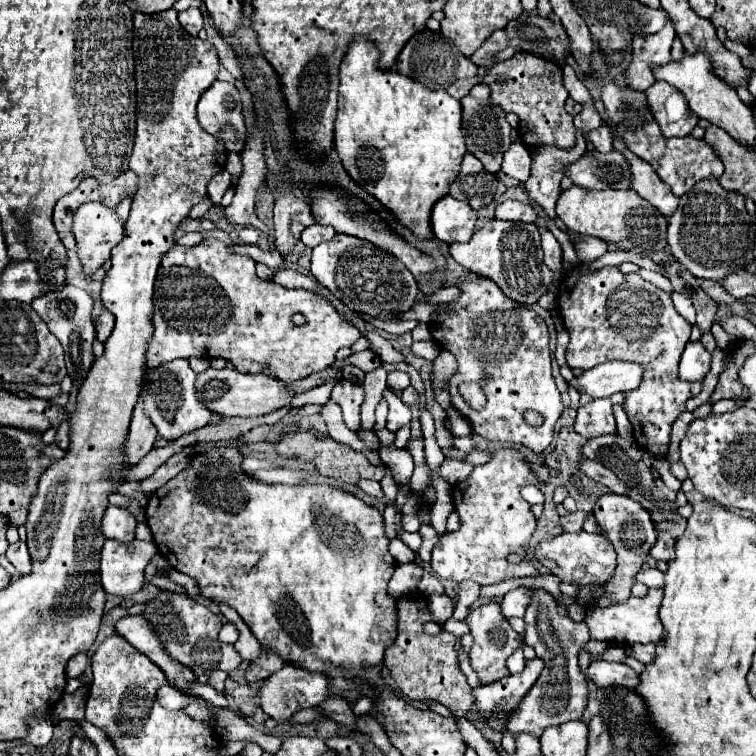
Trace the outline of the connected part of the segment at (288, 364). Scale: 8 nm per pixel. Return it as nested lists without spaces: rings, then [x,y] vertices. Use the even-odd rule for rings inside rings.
[[[205,239],[203,243],[193,245],[193,247],[185,247],[185,245],[175,243],[175,245],[163,255],[161,265],[159,265],[159,271],[157,271],[157,279],[155,279],[153,307],[155,307],[155,309],[153,309],[153,319],[151,319],[151,321],[153,321],[153,329],[155,329],[155,331],[153,331],[153,337],[151,337],[149,343],[147,343],[147,365],[149,365],[149,367],[159,367],[161,363],[173,361],[173,359],[179,359],[179,357],[187,357],[187,359],[189,359],[189,357],[203,357],[203,359],[221,357],[221,359],[231,361],[231,363],[235,365],[235,369],[241,371],[241,373],[259,373],[261,369],[269,369],[269,371],[275,373],[283,383],[293,383],[293,381],[297,381],[297,379],[309,377],[311,373],[317,373],[317,371],[327,369],[327,367],[335,361],[335,353],[337,353],[341,347],[351,347],[351,345],[359,339],[359,335],[361,335],[357,327],[349,325],[347,321],[343,321],[343,319],[337,315],[335,307],[333,307],[327,299],[323,299],[323,297],[319,297],[319,295],[315,295],[315,293],[311,293],[311,291],[305,291],[305,289],[285,289],[285,287],[277,285],[277,283],[271,281],[271,279],[269,279],[269,281],[259,279],[259,277],[255,275],[255,261],[253,261],[253,259],[229,251],[229,245],[225,245],[223,241],[217,241],[217,239]],[[295,313],[305,315],[305,323],[303,323],[303,325],[293,325],[293,323],[291,323],[291,317],[293,317]]]

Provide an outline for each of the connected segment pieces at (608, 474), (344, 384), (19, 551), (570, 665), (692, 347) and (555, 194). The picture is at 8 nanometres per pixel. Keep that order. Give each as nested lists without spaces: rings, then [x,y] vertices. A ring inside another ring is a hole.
[[[590,459],[583,460],[580,467],[585,475],[589,475],[591,479],[607,485],[613,493],[627,493],[627,495],[629,495],[631,489],[629,489],[611,469],[607,469],[607,467],[591,467]]]
[[[341,379],[335,383],[331,399],[343,409],[343,421],[351,431],[359,431],[359,409],[365,401],[365,389],[359,383]]]
[[[17,541],[17,543],[9,545],[7,559],[15,565],[19,575],[27,575],[31,571],[31,559],[29,559],[29,551],[27,551],[27,543],[25,541]]]
[[[531,587],[531,603],[523,617],[527,623],[525,645],[531,645],[539,659],[545,659],[545,669],[533,689],[525,695],[517,711],[511,715],[507,725],[507,731],[511,735],[531,733],[535,737],[541,737],[541,731],[545,731],[549,725],[581,719],[587,705],[587,681],[577,665],[577,655],[579,649],[589,641],[589,629],[583,621],[575,623],[569,617],[561,615],[557,607],[559,605],[549,591]]]
[[[687,343],[681,361],[679,361],[679,379],[681,381],[701,381],[709,371],[711,355],[705,351],[705,347],[697,343]]]
[[[580,131],[576,132],[575,147],[569,151],[555,147],[539,147],[531,151],[531,179],[525,181],[525,189],[551,219],[555,219],[555,203],[561,195],[561,179],[565,177],[565,169],[585,151],[585,139]]]

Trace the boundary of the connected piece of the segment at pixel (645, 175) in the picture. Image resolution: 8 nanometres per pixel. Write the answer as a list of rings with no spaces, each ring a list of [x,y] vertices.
[[[615,137],[615,139],[613,139],[613,147],[619,149],[619,151],[627,157],[627,161],[629,161],[629,165],[631,165],[631,175],[633,175],[631,187],[633,187],[645,201],[649,201],[653,207],[657,207],[665,219],[669,219],[669,215],[673,215],[673,211],[677,211],[679,197],[669,191],[669,185],[665,185],[665,183],[659,179],[659,175],[653,171],[653,167],[651,167],[649,163],[637,159],[633,153],[629,153],[621,139]]]

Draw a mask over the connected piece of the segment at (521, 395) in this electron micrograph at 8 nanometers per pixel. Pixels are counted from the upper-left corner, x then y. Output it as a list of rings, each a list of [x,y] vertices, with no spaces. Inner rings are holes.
[[[471,273],[467,281],[459,283],[463,295],[453,303],[453,313],[437,319],[437,329],[433,337],[447,345],[459,363],[457,375],[449,381],[451,403],[457,407],[465,419],[469,419],[475,433],[485,439],[511,441],[517,445],[525,445],[535,453],[541,453],[553,439],[553,427],[563,413],[561,393],[551,375],[551,351],[549,351],[549,329],[545,321],[531,309],[519,307],[517,301],[507,299],[503,291],[487,277]],[[485,351],[493,351],[495,355],[509,355],[499,361],[487,361]],[[489,373],[489,379],[483,381],[481,375]],[[461,383],[479,383],[487,395],[487,403],[483,411],[475,411],[461,397]],[[527,409],[539,411],[543,417],[541,427],[529,427],[523,421],[523,413]]]

